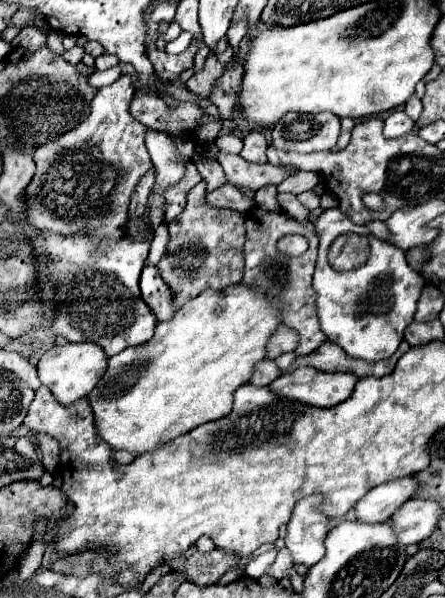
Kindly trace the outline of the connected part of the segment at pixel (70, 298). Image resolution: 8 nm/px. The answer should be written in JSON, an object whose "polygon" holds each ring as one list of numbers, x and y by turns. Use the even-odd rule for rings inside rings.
{"polygon":[[38,230,38,236,44,240,46,254,50,256,48,274,58,288,56,320,52,326,58,336,64,336,68,342,94,342,104,350,108,358,122,352,128,346,138,346,154,336,158,320,152,314,152,310,146,306,146,302,142,302,142,296,138,290,138,274,142,272,142,266,146,262,150,242,132,242,124,238,124,242,120,244,116,242,108,248,98,250,86,236,58,238,56,234,42,234,40,230]]}

